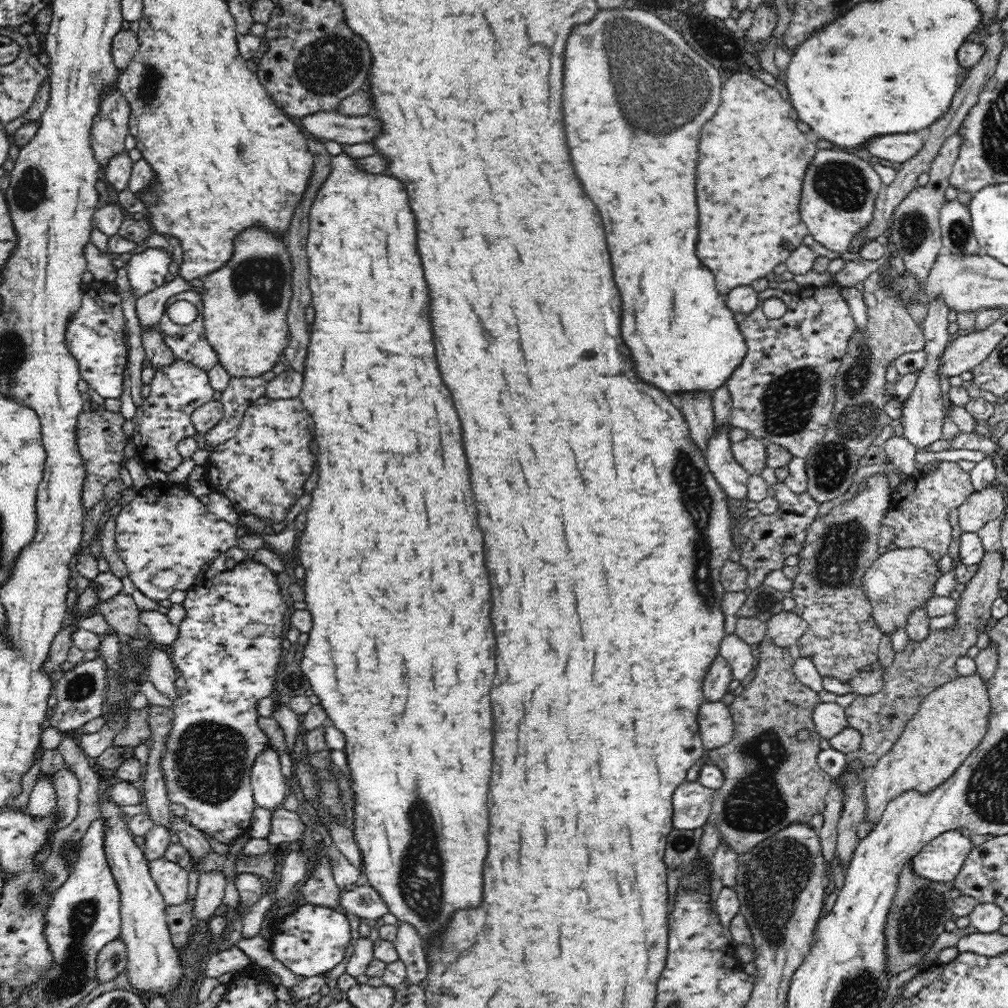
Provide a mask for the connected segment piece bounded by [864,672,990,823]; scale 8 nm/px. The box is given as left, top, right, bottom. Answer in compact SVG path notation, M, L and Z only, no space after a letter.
M977 672L958 676L924 697L892 748L866 772L864 797L868 821L877 823L888 802L896 796L907 790L928 794L956 772L987 733L989 698L987 684Z

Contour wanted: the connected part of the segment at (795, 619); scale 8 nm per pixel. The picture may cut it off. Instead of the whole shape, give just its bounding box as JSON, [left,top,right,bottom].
[767,611,807,648]

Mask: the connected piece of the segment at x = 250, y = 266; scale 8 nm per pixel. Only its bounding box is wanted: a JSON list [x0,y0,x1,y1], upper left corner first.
[203,225,292,377]

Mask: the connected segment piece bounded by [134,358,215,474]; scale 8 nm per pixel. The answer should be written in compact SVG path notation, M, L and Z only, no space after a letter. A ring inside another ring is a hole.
M176 358L169 365L156 370L149 386L149 396L137 407L134 416L141 438L138 447L142 454L146 454L142 458L142 462L146 462L145 468L156 468L168 474L182 464L183 456L178 452L178 443L195 433L191 414L199 406L210 402L215 390L206 370Z

